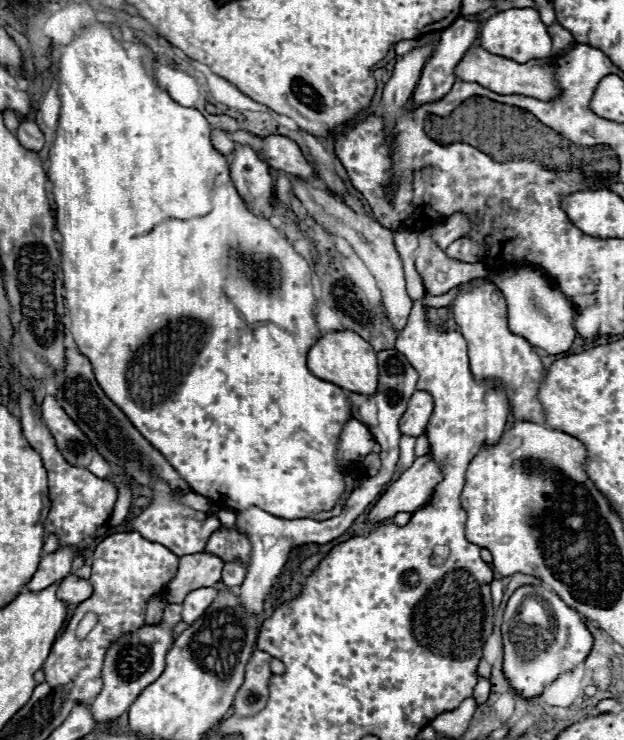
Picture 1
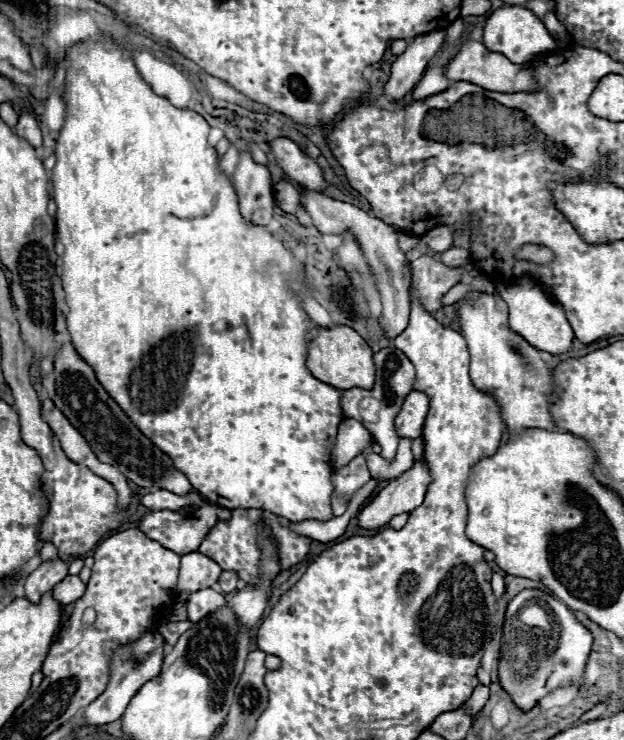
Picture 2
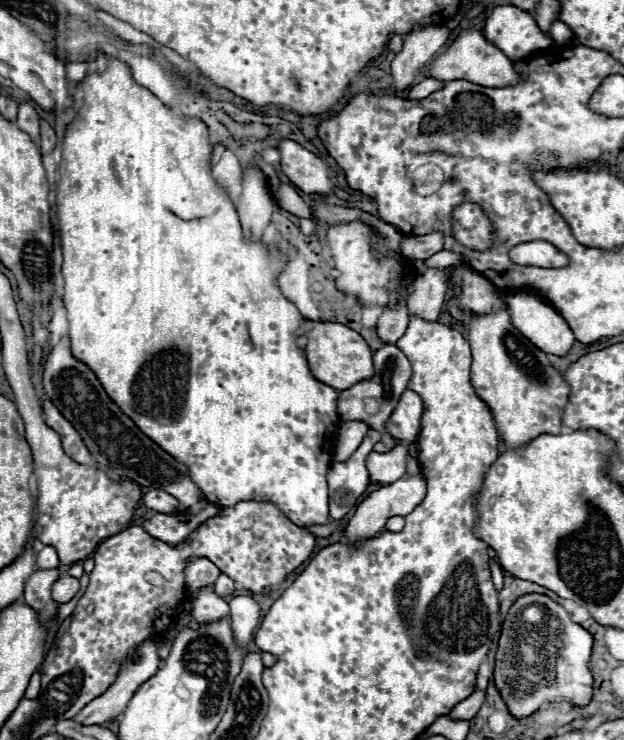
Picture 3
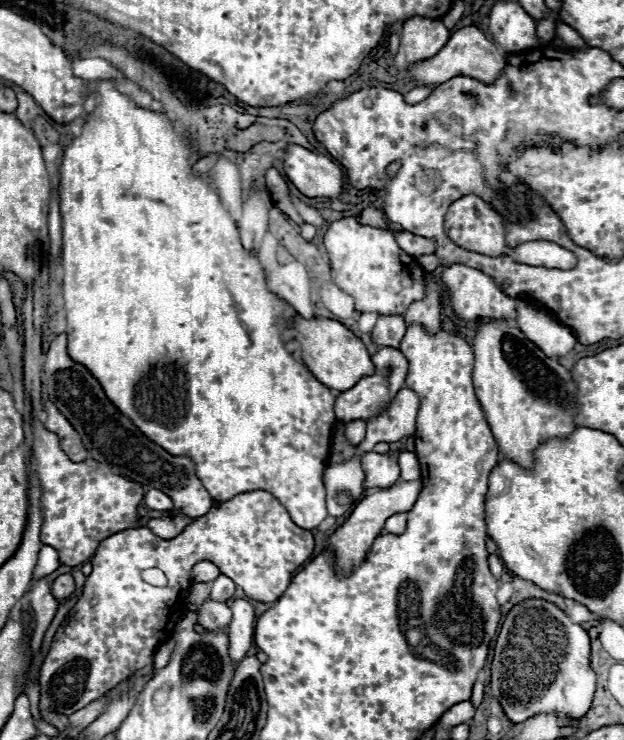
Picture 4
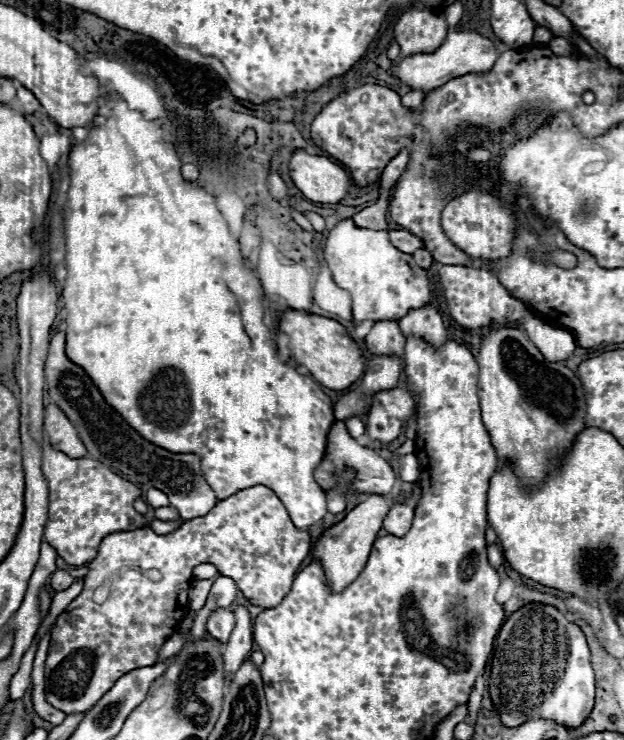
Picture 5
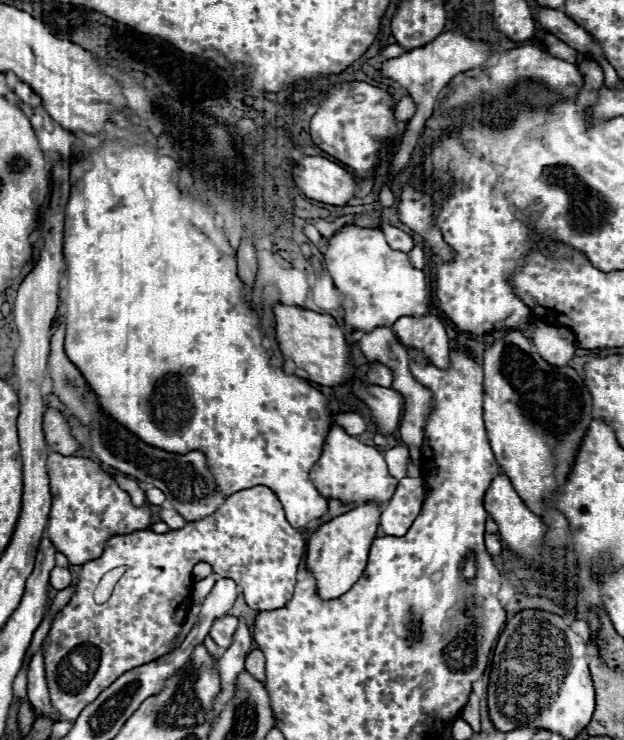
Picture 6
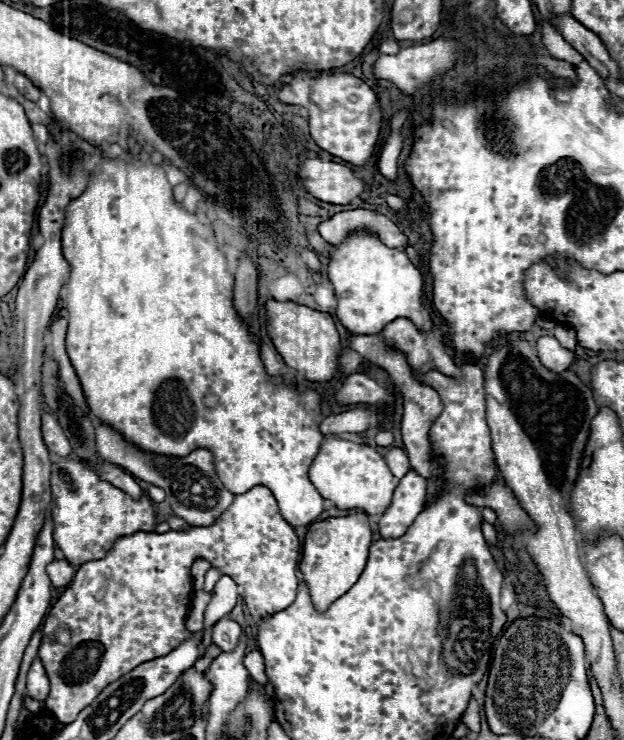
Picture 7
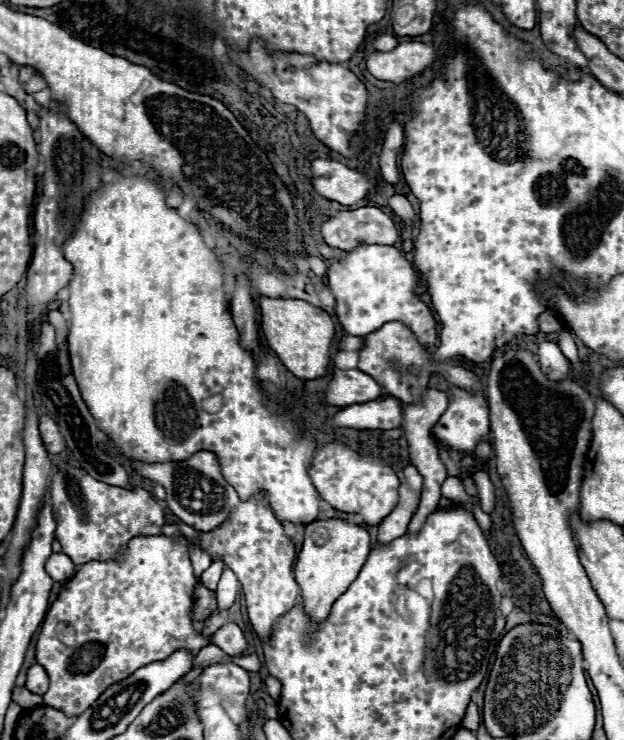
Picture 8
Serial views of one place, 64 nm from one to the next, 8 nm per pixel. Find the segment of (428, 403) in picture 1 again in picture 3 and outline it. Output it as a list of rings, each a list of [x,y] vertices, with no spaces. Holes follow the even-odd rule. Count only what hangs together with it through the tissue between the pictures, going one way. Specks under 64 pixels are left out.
[[[406,390],[402,394],[396,410],[392,412],[392,418],[386,424],[392,438],[414,442],[420,432],[422,412],[424,412],[424,402],[422,402],[420,394],[416,394],[414,390]]]

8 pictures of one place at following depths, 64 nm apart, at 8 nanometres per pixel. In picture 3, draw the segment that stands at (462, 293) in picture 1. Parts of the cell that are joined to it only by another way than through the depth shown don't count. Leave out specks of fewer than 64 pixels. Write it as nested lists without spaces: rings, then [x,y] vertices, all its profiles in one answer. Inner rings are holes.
[[[506,308],[490,314],[470,314],[468,342],[472,348],[472,384],[476,394],[492,408],[498,434],[510,448],[520,448],[538,434],[560,434],[562,410],[568,402],[568,384],[552,368],[546,352],[538,350],[510,324]]]

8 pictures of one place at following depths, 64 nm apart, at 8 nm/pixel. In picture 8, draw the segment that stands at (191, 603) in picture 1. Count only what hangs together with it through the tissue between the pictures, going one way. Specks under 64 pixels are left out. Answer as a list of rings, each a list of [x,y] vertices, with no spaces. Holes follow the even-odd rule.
[[[226,622],[224,626],[220,626],[214,632],[212,644],[220,646],[228,656],[240,656],[246,648],[246,638],[244,638],[244,632],[240,630],[238,624]]]

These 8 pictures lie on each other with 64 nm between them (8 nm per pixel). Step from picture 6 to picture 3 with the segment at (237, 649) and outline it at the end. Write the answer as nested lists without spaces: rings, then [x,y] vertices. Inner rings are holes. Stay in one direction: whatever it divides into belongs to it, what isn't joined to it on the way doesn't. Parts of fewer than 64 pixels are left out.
[[[254,594],[234,596],[228,604],[234,636],[242,646],[246,646],[252,640],[252,634],[260,622],[260,604],[256,602]]]

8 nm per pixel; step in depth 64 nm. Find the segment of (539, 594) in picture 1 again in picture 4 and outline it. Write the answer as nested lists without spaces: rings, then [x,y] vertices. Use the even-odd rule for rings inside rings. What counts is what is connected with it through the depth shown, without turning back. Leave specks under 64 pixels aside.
[[[528,598],[520,604],[516,604],[498,634],[496,648],[494,648],[494,660],[492,660],[492,694],[500,700],[506,716],[518,724],[524,722],[536,714],[542,712],[566,712],[572,718],[580,718],[588,712],[592,706],[594,690],[596,690],[596,674],[590,668],[590,636],[580,626],[570,622],[564,610],[560,610],[556,604],[542,600],[542,598]],[[536,608],[540,612],[538,618],[530,618],[528,610]]]

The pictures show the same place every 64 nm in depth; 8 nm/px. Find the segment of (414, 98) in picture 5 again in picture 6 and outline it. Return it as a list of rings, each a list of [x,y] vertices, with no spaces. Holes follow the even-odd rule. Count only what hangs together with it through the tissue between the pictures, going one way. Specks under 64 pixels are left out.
[[[404,96],[398,106],[396,106],[396,120],[410,120],[416,112],[416,102],[412,100],[412,96]]]

